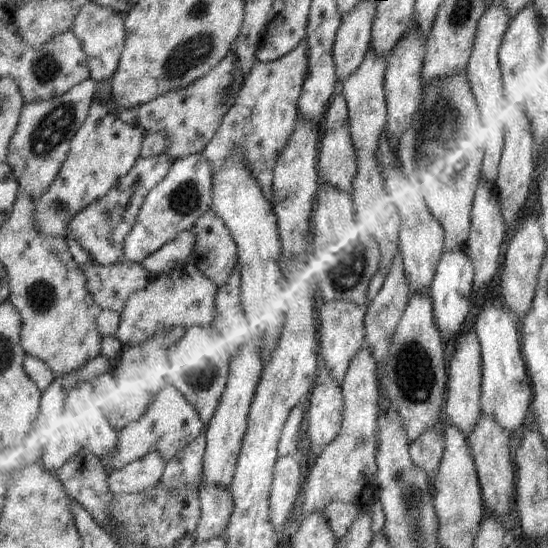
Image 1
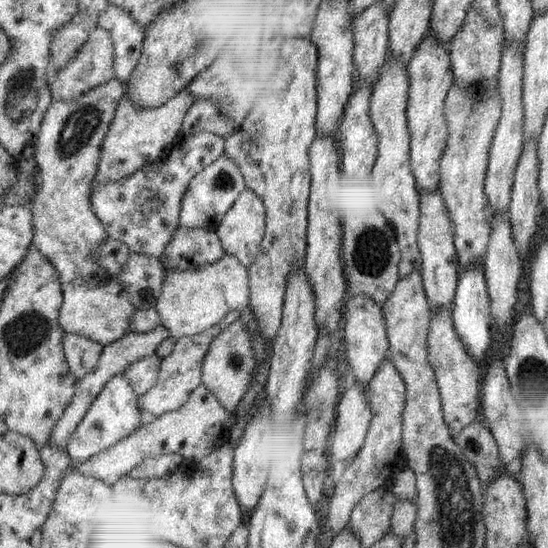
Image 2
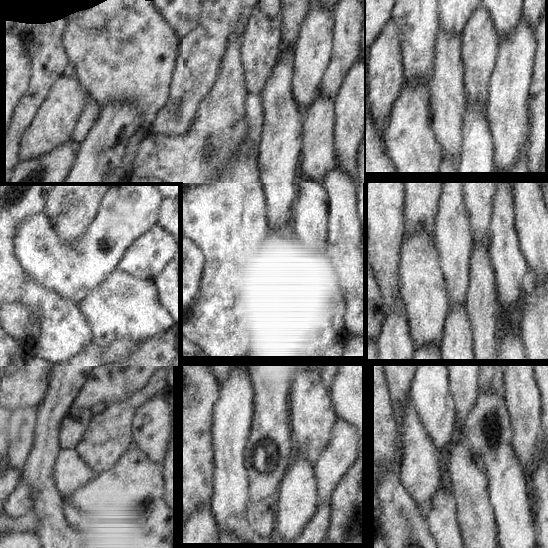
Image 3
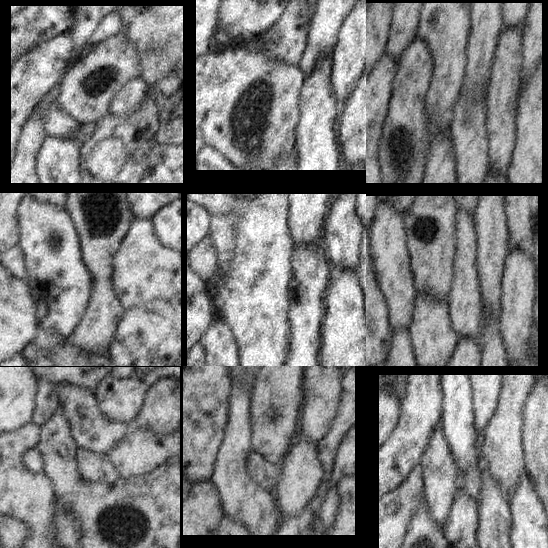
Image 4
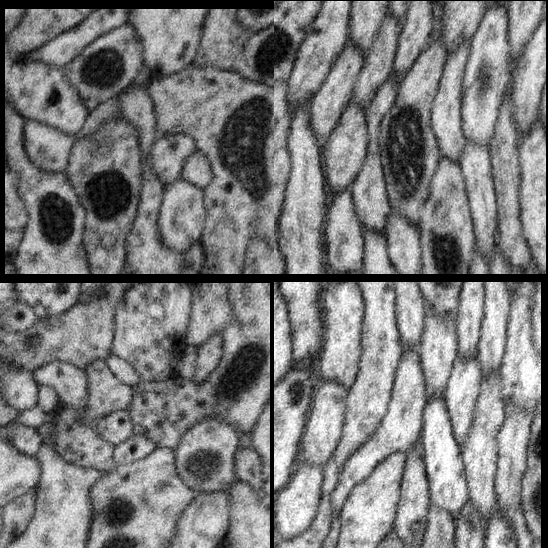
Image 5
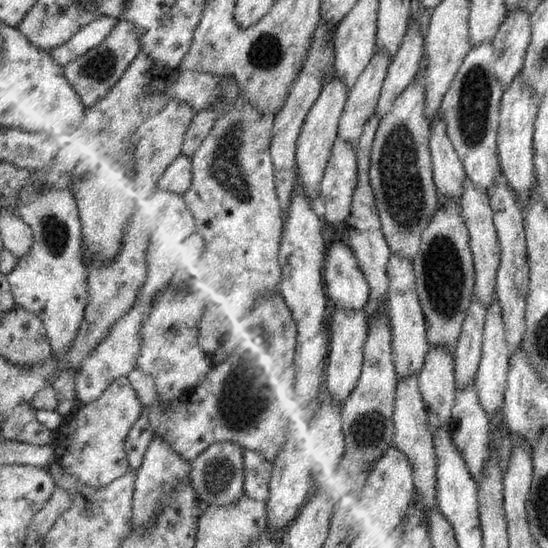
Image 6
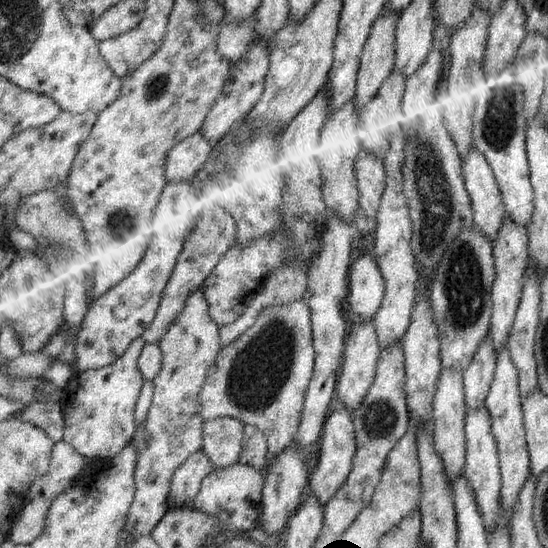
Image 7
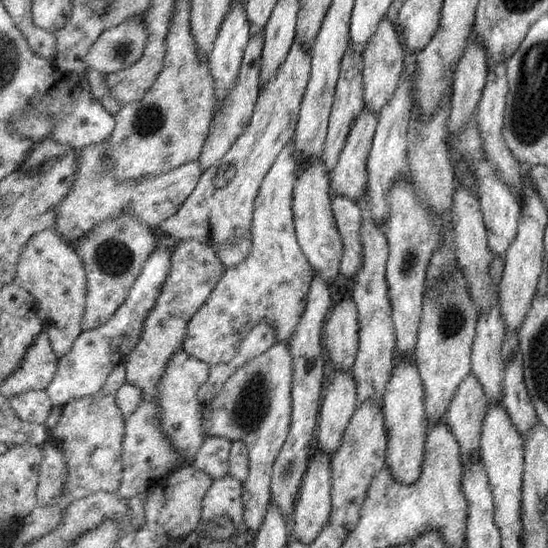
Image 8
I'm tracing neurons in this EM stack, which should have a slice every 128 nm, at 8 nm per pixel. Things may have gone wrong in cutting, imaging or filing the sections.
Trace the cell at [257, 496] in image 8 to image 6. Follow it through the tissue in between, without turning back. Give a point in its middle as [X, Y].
[251, 399]

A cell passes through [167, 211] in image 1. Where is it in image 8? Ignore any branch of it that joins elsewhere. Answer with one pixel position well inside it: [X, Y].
[82, 373]

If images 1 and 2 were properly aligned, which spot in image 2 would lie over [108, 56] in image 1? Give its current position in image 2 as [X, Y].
[132, 47]

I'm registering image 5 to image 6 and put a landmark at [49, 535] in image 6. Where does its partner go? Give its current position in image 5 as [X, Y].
[33, 518]

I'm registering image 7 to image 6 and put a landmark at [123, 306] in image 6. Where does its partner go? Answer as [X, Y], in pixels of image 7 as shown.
[136, 271]

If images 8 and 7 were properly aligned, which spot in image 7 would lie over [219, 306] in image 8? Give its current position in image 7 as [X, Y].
[234, 270]

